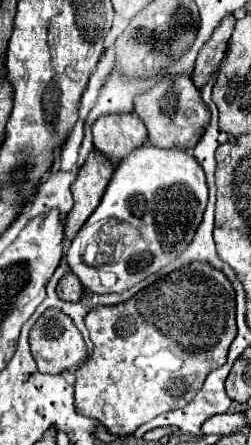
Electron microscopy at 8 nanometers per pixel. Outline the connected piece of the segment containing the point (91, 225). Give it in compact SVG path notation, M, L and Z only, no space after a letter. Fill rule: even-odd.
M145 142L141 148L137 148L137 152L125 156L125 160L117 164L99 206L71 240L71 246L67 250L67 264L71 272L79 276L85 290L95 294L123 292L133 284L145 280L149 274L159 272L167 262L171 262L189 246L201 222L205 206L205 172L201 164L197 164L195 156L187 150L157 148Z

